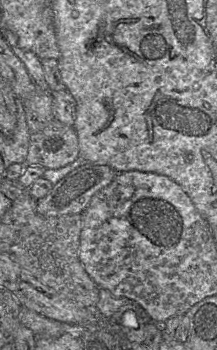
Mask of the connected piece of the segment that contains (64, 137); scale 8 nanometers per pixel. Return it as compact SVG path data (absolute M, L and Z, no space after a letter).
M54 118L41 131L30 134L26 165L59 169L79 156L79 141L74 127Z

